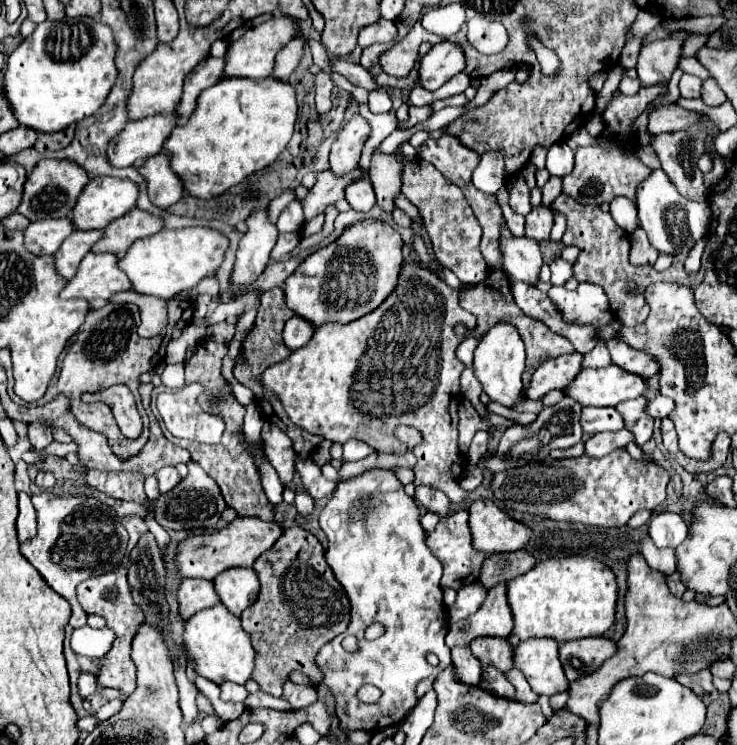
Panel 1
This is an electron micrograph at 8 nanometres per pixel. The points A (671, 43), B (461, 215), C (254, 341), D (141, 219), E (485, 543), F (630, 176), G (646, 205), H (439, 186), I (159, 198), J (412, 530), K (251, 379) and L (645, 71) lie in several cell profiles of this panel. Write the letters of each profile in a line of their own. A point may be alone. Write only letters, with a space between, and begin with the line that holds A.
A L
B H
C K
D
E
F
G
I
J

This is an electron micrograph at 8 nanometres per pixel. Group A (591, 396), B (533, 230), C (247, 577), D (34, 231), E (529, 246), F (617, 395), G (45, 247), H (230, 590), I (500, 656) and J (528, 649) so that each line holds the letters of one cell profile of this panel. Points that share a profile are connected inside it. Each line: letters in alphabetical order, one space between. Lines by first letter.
A F
B
C H
D G
E
I
J

